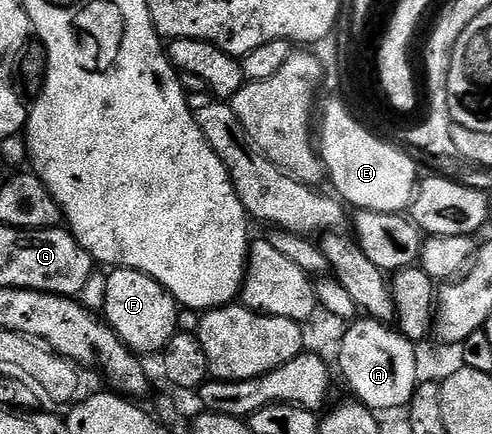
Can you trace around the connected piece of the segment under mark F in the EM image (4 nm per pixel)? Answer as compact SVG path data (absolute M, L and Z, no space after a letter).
M113 268L107 274L107 278L106 299L102 310L107 324L111 325L112 330L119 335L120 340L133 353L137 355L145 355L144 353L159 354L164 346L168 344L169 339L178 331L178 325L176 325L176 312L178 312L176 300L157 281L150 279L145 273L139 273L133 269Z

